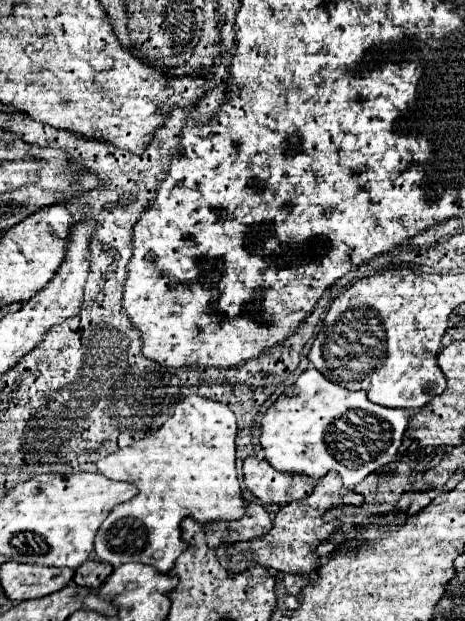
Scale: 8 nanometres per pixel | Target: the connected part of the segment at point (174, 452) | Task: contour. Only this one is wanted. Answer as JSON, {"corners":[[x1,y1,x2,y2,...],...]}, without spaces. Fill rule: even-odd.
{"corners":[[187,396,177,404,175,414,157,432,101,458,97,462,101,474,111,480,135,480,139,492,129,502,123,502,111,510,111,514,99,526,95,536,95,552,99,560,111,566,121,566,127,562,151,564,165,574,173,568,177,556,187,550,187,542,181,538,183,518,192,517,202,524,209,524,212,520,241,518,245,500,235,470,235,436,237,420,225,404,201,396]]}

